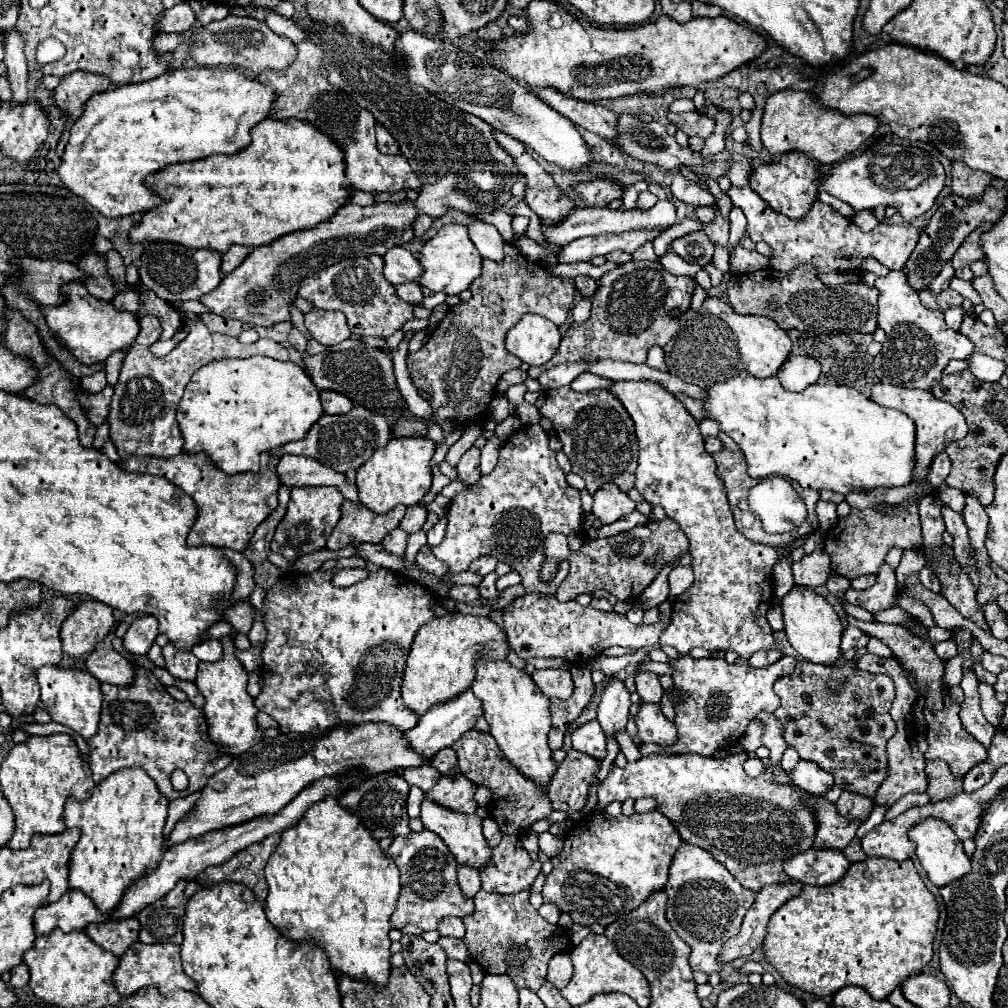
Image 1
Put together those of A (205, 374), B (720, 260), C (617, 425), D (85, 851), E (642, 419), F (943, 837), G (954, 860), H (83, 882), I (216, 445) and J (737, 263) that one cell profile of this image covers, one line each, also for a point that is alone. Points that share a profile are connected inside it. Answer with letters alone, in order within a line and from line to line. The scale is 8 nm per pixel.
A I
B
C
D H
E
F G
J

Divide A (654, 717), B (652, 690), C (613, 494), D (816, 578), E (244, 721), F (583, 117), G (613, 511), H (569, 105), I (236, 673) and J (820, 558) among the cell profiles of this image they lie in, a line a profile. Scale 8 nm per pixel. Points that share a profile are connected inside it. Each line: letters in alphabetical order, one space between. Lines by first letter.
A
B
C G
D J
E I
F H

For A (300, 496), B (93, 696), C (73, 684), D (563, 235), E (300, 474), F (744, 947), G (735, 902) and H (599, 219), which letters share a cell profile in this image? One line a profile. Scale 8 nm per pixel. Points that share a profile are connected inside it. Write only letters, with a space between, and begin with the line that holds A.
A
B C
D H
E
F
G

